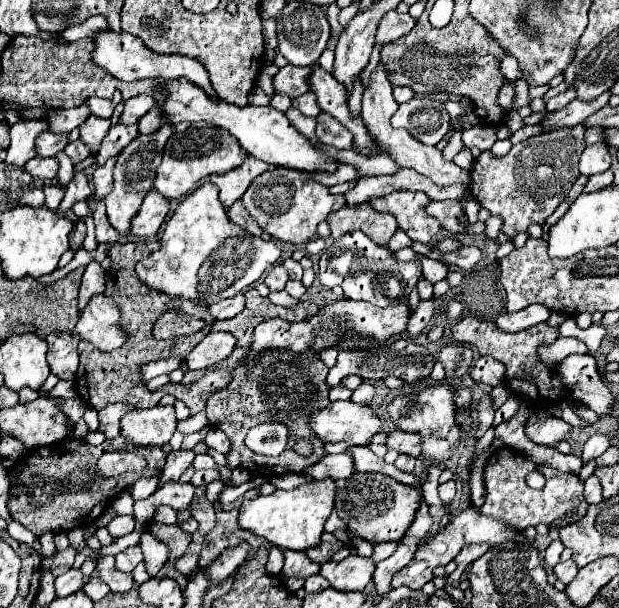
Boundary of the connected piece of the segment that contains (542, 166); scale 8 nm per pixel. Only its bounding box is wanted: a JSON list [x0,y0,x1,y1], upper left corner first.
[470,125,586,237]

